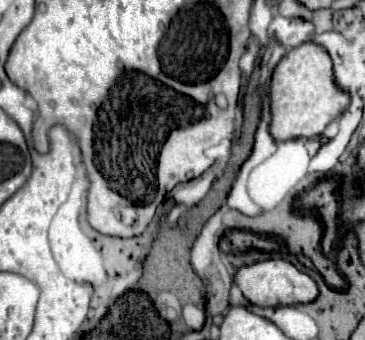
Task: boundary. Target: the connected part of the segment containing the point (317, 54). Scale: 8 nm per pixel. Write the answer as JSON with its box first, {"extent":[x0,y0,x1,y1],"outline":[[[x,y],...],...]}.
{"extent":[271,42,349,157],"outline":[[[305,42],[297,48],[291,48],[281,62],[277,64],[271,80],[271,136],[275,140],[289,140],[289,138],[310,138],[306,142],[306,149],[313,157],[319,148],[327,142],[326,138],[317,140],[323,134],[325,126],[339,116],[349,106],[349,92],[339,88],[333,76],[333,62],[329,52],[315,44]]]}

